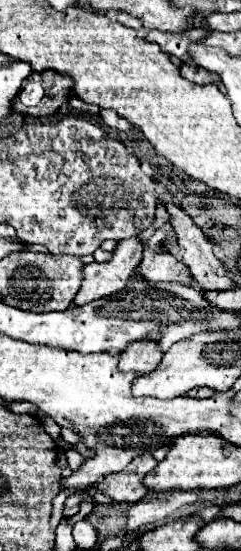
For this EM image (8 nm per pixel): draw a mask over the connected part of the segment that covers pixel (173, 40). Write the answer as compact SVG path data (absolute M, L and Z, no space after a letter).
M149 30L145 40L157 42L163 52L177 56L181 62L191 62L187 54L187 42L191 42L191 38L199 38L199 30L195 30L195 34L163 34L159 30Z

